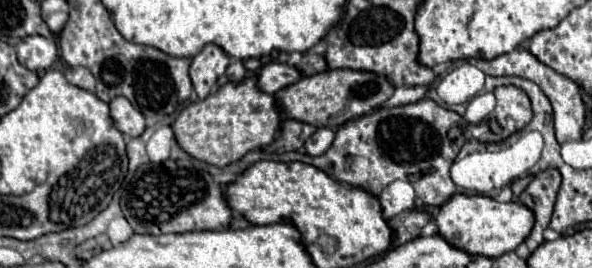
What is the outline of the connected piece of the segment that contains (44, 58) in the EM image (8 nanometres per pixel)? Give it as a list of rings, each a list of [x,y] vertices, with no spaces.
[[[26,36],[20,40],[16,50],[18,50],[18,62],[32,72],[48,70],[58,54],[56,44],[44,36]]]

